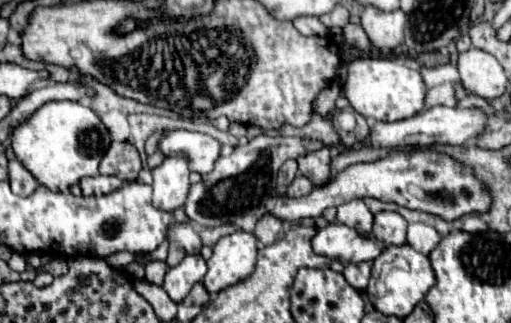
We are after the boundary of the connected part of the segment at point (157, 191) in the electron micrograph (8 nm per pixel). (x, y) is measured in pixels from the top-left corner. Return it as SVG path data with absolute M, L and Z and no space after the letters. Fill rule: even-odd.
M166 157L154 175L152 203L164 211L176 211L184 205L190 189L190 169L184 157Z

